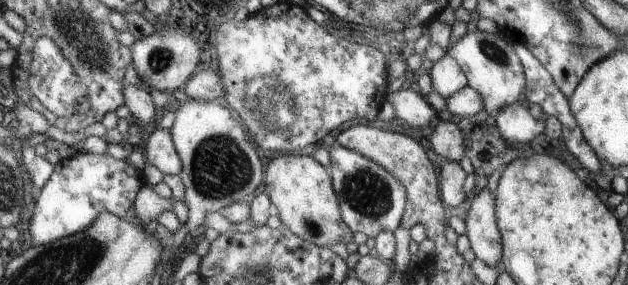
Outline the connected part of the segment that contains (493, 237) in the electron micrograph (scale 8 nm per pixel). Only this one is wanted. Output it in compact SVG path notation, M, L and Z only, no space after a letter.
M488 187L481 189L473 197L466 217L467 237L474 256L487 263L489 267L497 267L501 263L503 243L497 227L495 193Z

